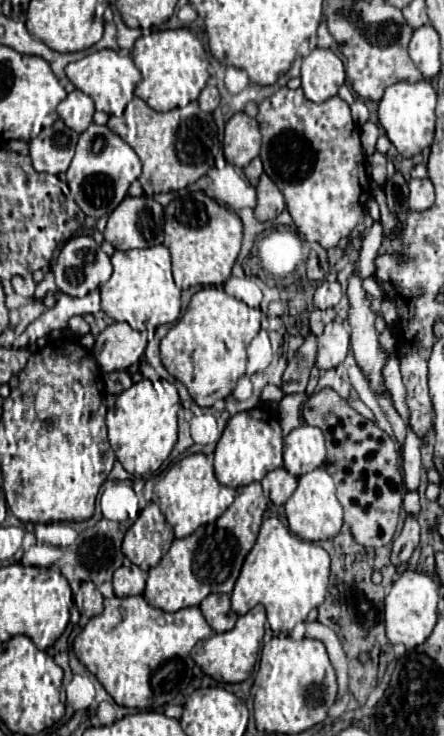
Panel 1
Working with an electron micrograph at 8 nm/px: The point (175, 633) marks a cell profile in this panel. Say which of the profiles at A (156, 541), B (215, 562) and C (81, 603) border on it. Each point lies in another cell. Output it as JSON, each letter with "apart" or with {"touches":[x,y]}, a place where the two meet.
{"A":"apart","B":{"touches":[165,610]},"C":{"touches":[101,612]}}

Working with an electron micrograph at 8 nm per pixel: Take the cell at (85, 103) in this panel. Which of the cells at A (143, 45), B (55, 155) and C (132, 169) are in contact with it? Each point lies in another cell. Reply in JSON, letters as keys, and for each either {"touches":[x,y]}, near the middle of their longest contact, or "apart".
{"A":"apart","B":{"touches":[68,126]},"C":{"touches":[86,127]}}

